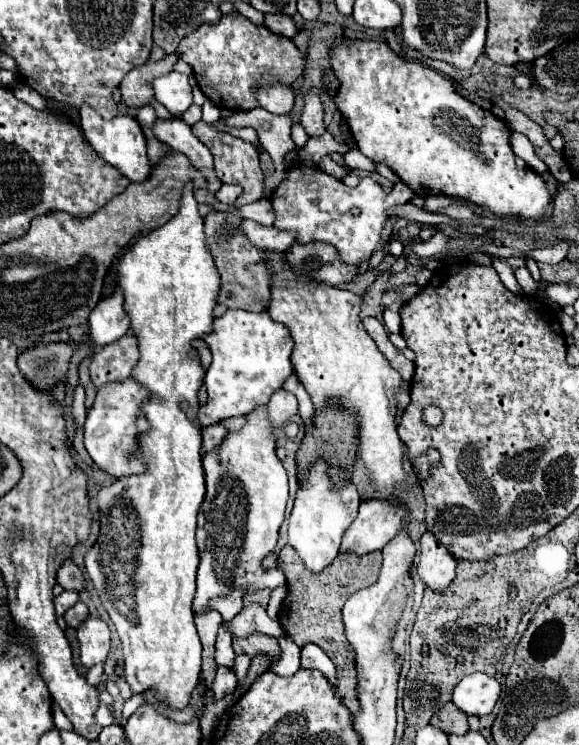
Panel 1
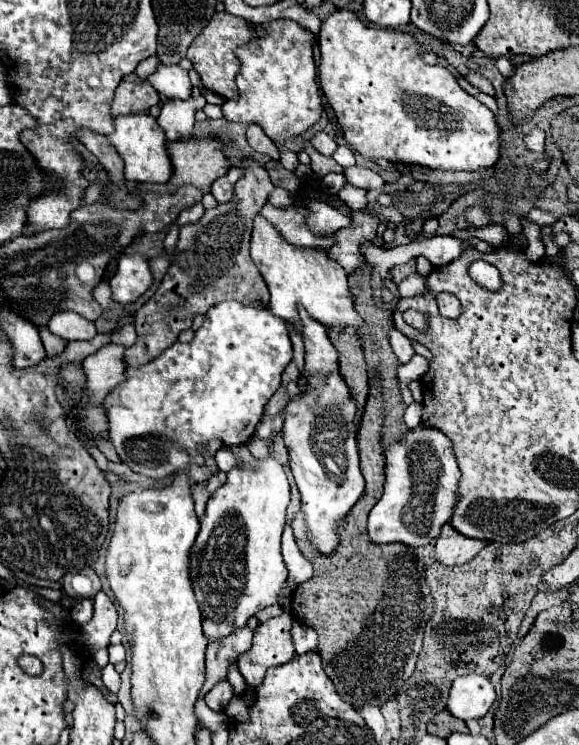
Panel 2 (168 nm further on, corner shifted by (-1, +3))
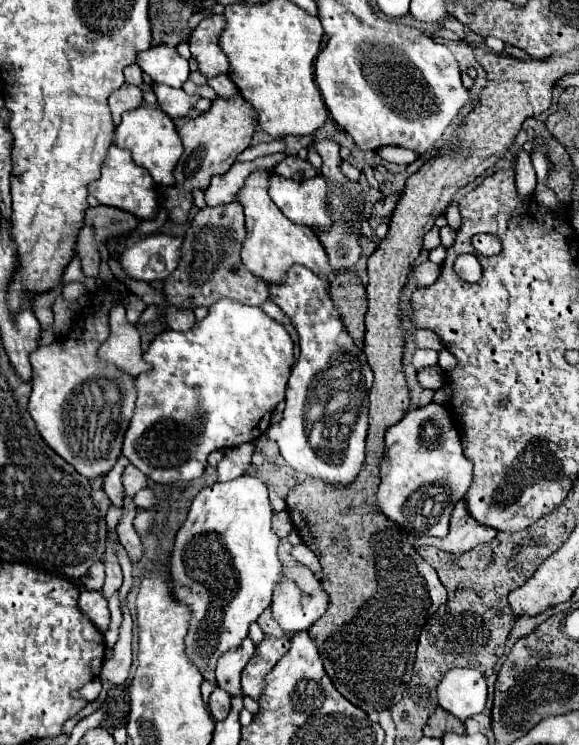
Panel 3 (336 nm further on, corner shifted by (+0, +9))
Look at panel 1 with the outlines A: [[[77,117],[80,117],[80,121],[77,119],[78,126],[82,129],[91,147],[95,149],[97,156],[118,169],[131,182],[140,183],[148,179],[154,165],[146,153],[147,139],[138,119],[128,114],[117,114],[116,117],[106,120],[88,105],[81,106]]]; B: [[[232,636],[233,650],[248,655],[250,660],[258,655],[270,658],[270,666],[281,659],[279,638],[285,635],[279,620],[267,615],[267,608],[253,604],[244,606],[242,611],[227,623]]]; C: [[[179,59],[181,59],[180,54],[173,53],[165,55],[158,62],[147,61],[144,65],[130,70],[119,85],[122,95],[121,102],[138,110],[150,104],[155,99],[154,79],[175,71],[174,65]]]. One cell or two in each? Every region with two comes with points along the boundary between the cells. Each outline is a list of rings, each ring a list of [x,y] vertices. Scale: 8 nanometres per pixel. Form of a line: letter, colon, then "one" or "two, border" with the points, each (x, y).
A: one
B: two, border (232, 638), (234, 636), (247, 637), (254, 632), (261, 632), (278, 638)
C: one

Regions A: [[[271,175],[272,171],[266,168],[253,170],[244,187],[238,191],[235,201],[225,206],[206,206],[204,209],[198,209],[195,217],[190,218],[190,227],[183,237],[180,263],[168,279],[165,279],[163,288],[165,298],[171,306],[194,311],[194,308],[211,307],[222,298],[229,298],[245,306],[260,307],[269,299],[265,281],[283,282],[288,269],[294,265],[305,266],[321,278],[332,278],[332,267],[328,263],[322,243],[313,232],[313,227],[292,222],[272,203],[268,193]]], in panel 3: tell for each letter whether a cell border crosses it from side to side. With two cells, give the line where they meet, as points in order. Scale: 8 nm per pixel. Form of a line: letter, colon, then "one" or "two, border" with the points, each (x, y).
A: two, border (237, 198), (242, 208), (246, 230), (239, 256), (242, 263), (264, 281)

